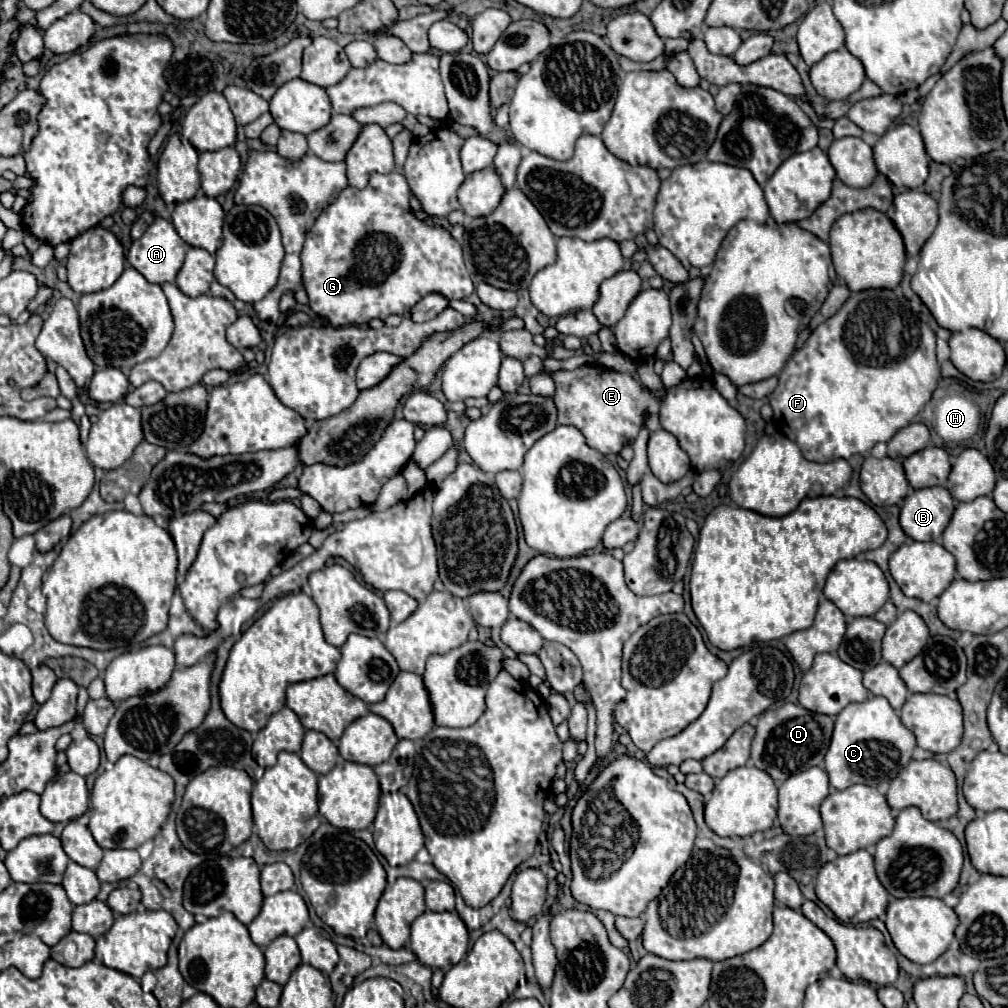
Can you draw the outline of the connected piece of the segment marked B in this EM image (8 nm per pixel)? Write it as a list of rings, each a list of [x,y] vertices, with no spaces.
[[[921,488],[905,498],[899,522],[905,534],[917,542],[941,542],[953,510],[953,498],[947,488]]]

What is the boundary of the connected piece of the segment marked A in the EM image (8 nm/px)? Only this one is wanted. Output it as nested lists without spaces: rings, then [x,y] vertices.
[[[157,218],[139,240],[133,240],[129,252],[127,252],[127,262],[139,272],[143,274],[151,284],[165,284],[165,282],[175,282],[179,268],[183,266],[185,254],[187,254],[185,242],[181,242],[179,234],[175,232],[173,224],[169,220]]]

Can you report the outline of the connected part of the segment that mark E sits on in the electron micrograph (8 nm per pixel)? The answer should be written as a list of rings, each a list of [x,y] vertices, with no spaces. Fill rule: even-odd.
[[[583,364],[573,372],[555,372],[553,374],[557,392],[553,396],[555,406],[557,406],[557,420],[559,424],[571,424],[575,426],[583,436],[585,442],[599,450],[601,454],[617,454],[625,444],[633,444],[633,440],[637,438],[639,430],[641,430],[641,422],[645,418],[645,414],[657,414],[659,412],[659,402],[657,398],[641,384],[641,380],[637,380],[631,374],[623,374],[623,372],[615,372],[603,366],[595,366],[595,364]]]

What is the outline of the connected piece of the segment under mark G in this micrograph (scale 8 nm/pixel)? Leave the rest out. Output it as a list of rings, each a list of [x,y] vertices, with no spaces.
[[[397,170],[391,174],[371,174],[363,190],[347,186],[337,200],[327,206],[307,232],[301,252],[303,286],[309,296],[309,308],[325,318],[333,328],[367,324],[373,318],[407,314],[425,294],[445,294],[445,298],[463,300],[473,292],[469,272],[463,264],[459,242],[445,228],[431,228],[415,218],[409,206],[409,186]]]

